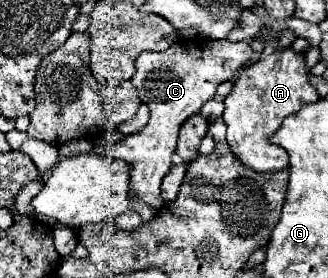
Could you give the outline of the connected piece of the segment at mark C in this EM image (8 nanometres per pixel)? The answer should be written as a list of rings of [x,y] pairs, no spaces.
[[[197,38],[197,40],[181,40],[175,42],[171,48],[163,50],[163,52],[141,52],[137,56],[137,72],[131,78],[131,84],[137,88],[141,102],[145,102],[151,110],[151,118],[147,122],[147,126],[131,136],[125,136],[121,142],[117,142],[109,154],[125,160],[131,168],[131,200],[143,202],[151,208],[161,208],[163,206],[163,198],[161,198],[161,182],[167,176],[169,168],[171,168],[171,154],[175,152],[175,144],[177,144],[177,136],[179,136],[179,128],[181,124],[191,116],[197,114],[201,110],[201,106],[211,100],[215,96],[215,88],[221,82],[227,80],[235,80],[239,70],[243,70],[249,60],[253,56],[253,50],[249,48],[249,42],[229,42],[229,40],[205,40],[205,38]]]

